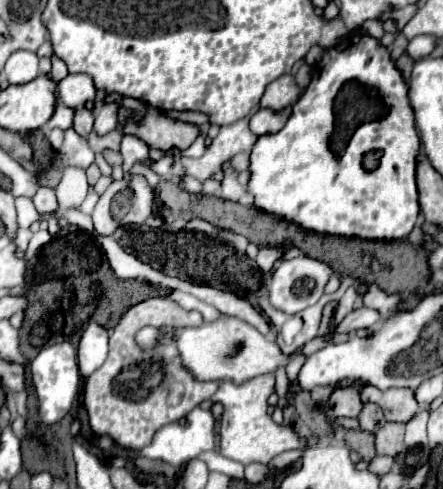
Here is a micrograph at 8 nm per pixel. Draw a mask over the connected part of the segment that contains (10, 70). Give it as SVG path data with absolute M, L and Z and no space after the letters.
M16 51L8 57L4 67L6 79L10 85L24 85L34 81L38 73L38 55L32 51Z

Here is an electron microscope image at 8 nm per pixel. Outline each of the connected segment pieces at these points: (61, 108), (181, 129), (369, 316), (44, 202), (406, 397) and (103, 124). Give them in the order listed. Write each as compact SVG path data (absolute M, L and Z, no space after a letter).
M58 99L58 101L56 101L56 109L54 109L54 113L52 113L52 117L50 117L50 121L48 121L46 125L48 125L50 129L58 127L58 129L66 131L66 129L70 129L72 123L74 123L74 111L76 111L76 109L66 107L66 105Z
M146 111L140 117L140 121L128 117L126 123L122 125L122 133L138 137L158 151L170 149L184 151L198 137L198 125L164 117L158 111Z
M362 307L362 309L356 309L352 311L350 315L344 317L344 321L332 329L332 335L334 331L340 331L340 333L354 333L358 329L370 329L374 327L376 323L382 321L382 315L376 311L376 309L368 309L368 307Z
M40 187L38 193L34 195L34 207L38 213L52 213L58 209L58 203L56 203L56 195L54 195L54 189L50 187Z
M388 389L378 393L378 401L376 401L384 415L386 421L400 421L406 423L410 421L416 413L418 413L418 403L414 399L412 389Z
M106 103L100 107L100 111L96 113L96 121L94 121L94 131L98 135L106 135L108 131L118 127L118 103Z

